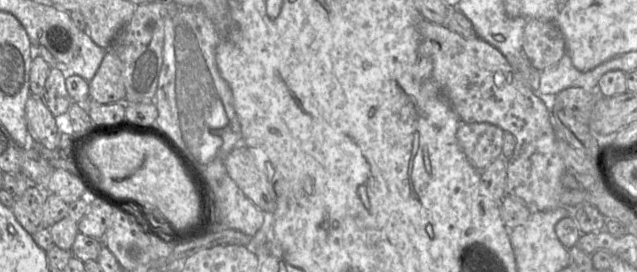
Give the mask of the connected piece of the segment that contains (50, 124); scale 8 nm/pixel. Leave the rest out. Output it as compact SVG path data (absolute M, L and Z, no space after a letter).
M30 95L26 102L25 118L28 133L35 143L48 149L55 149L60 145L62 134L57 128L54 115L42 98Z

